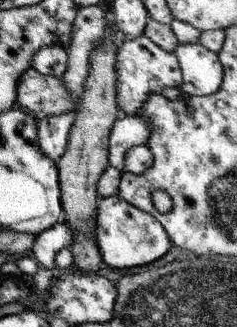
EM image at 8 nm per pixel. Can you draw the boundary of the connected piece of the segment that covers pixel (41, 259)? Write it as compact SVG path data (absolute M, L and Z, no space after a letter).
M55 222L51 227L35 236L33 245L30 247L31 257L39 263L39 267L43 266L55 271L55 254L67 245L69 245L69 229L63 222Z

